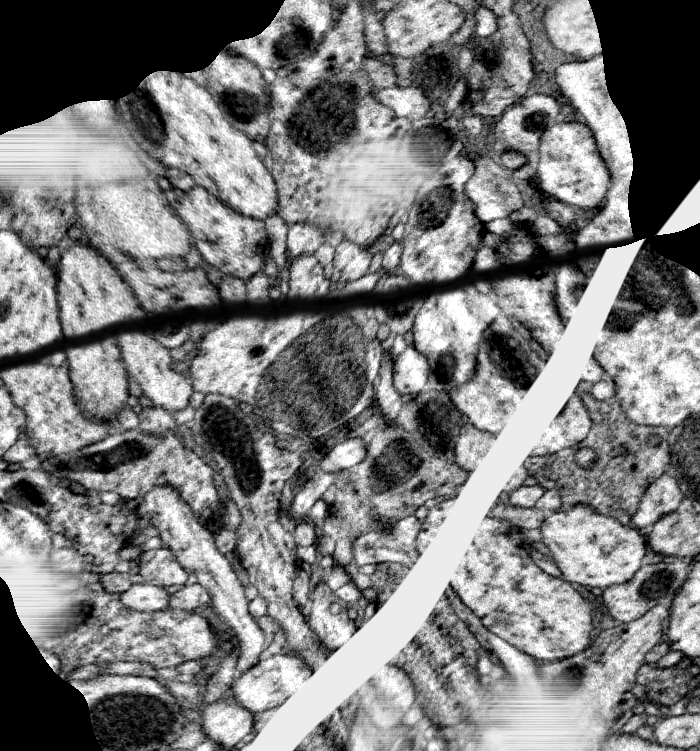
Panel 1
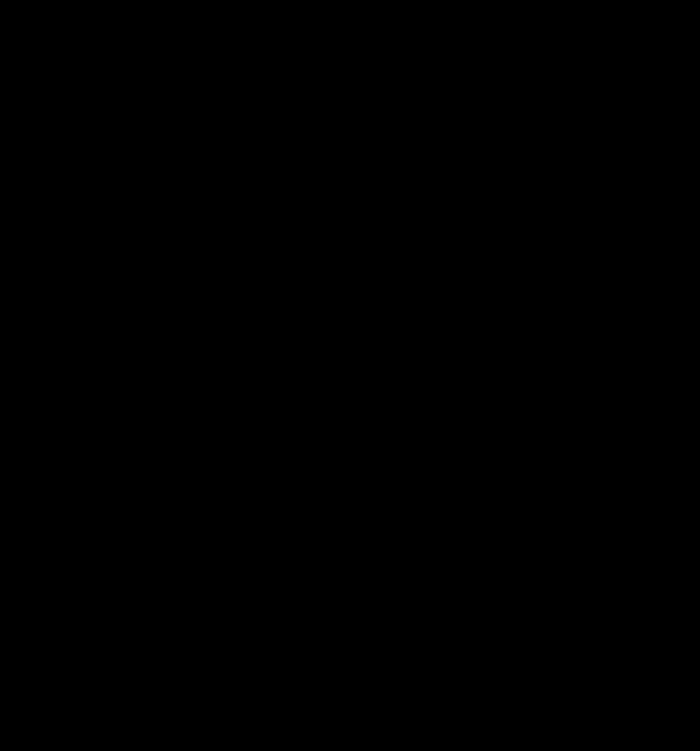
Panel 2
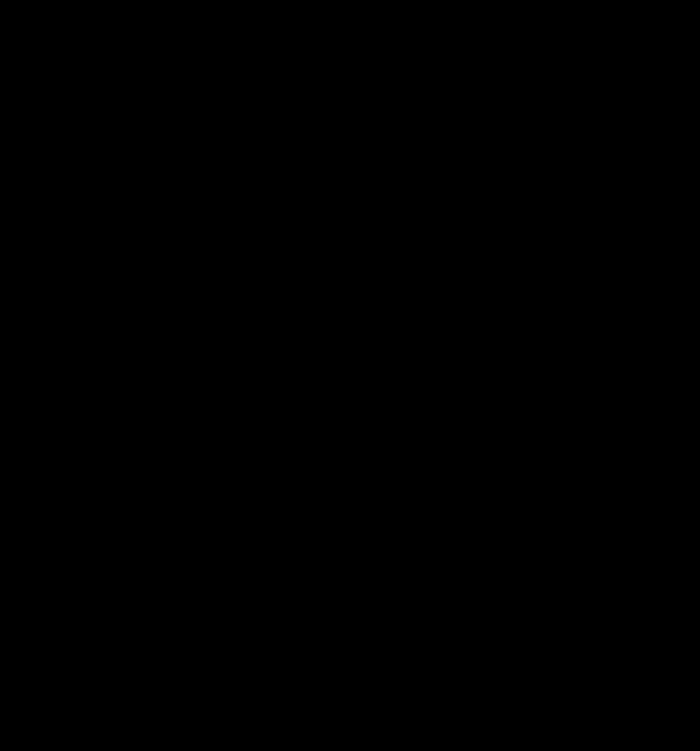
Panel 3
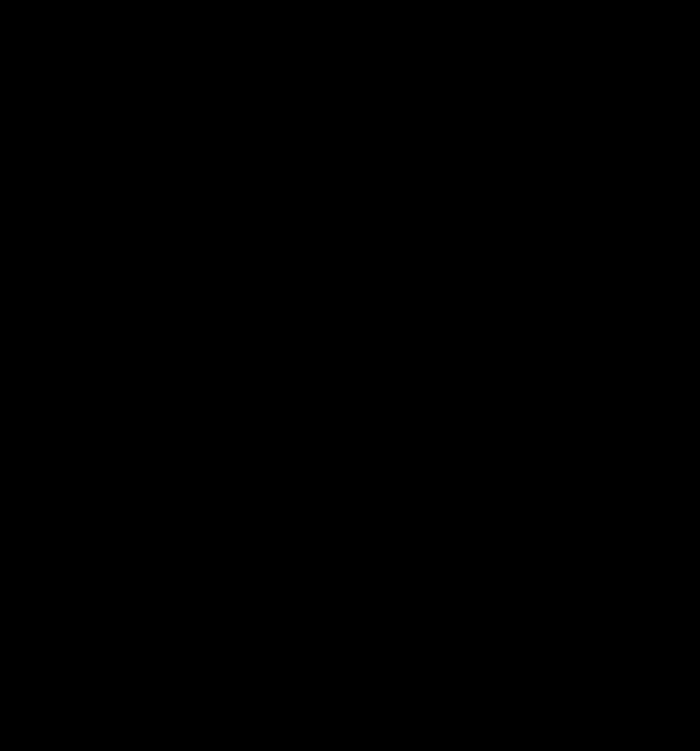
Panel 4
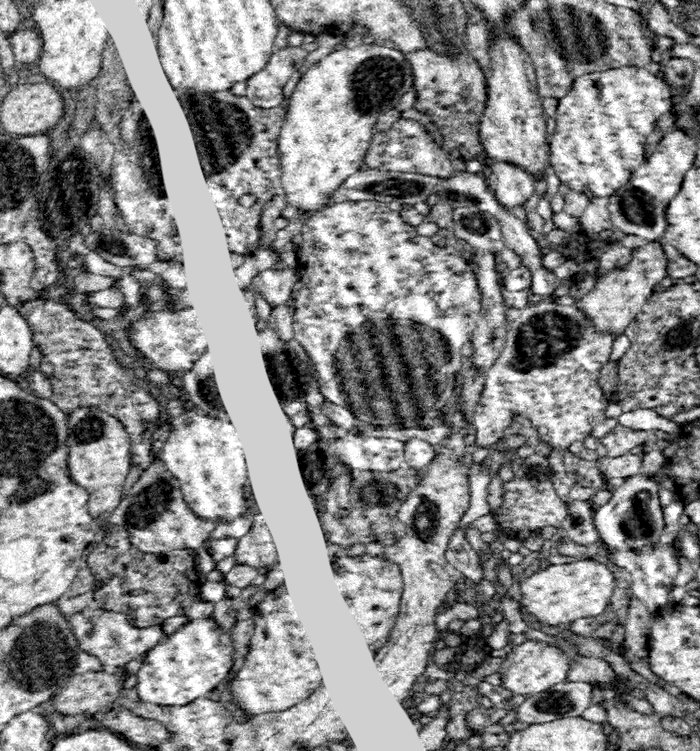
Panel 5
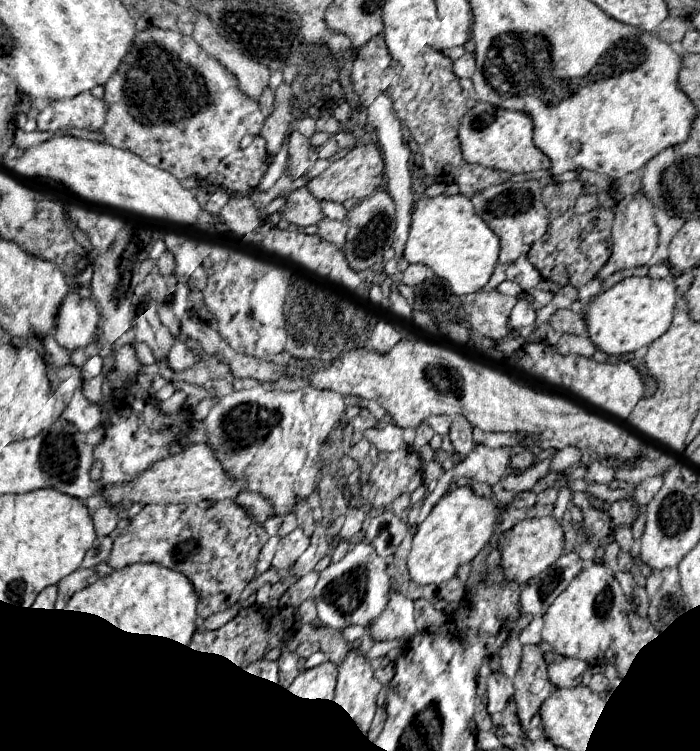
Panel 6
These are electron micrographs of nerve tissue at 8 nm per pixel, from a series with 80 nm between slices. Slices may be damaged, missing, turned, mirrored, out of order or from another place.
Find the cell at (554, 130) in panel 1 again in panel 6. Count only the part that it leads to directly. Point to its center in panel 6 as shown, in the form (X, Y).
(416, 36)

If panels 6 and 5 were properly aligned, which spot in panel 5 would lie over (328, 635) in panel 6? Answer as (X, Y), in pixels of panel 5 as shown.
(676, 526)

